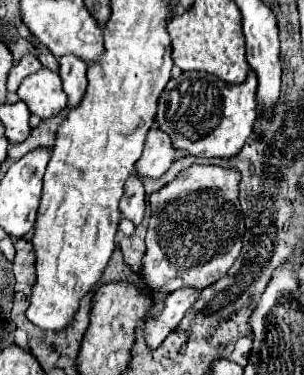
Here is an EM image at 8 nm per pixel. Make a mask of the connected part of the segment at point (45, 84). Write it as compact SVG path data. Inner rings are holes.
M41 68L37 74L25 78L17 94L25 104L29 104L31 114L37 114L43 120L59 114L67 106L67 96L63 92L61 78L49 68Z

